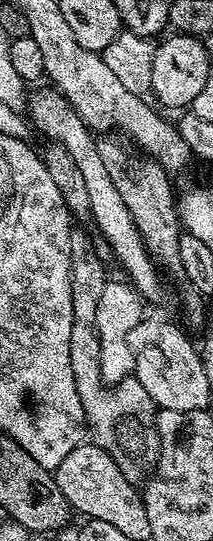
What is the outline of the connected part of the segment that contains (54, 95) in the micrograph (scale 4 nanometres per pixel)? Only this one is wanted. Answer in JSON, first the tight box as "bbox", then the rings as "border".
{"bbox":[28,88,163,303],"border":[[[50,88],[38,90],[35,94],[33,91],[29,95],[28,118],[35,131],[38,129],[44,137],[50,138],[46,140],[68,148],[68,156],[72,156],[80,172],[84,172],[84,185],[88,191],[88,204],[90,205],[88,212],[92,218],[94,216],[103,240],[110,245],[115,260],[126,269],[125,277],[130,285],[147,303],[156,301],[162,294],[161,276],[163,275],[160,273],[160,267],[146,251],[146,245],[132,220],[132,214],[128,212],[128,207],[120,197],[120,192],[116,192],[116,184],[112,184],[112,175],[108,173],[108,168],[104,165],[104,156],[99,143],[97,141],[94,143],[95,135],[90,127],[74,111],[74,106],[68,104],[68,100],[62,94]]]}

